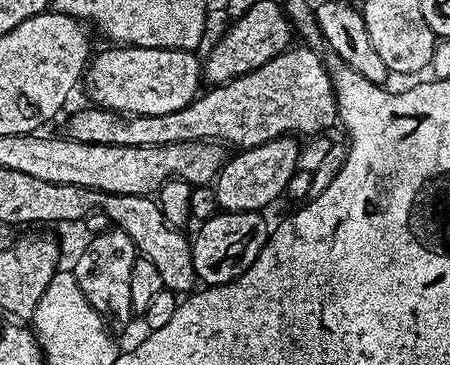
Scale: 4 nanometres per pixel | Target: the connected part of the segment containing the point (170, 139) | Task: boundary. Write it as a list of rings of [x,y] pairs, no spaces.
[[[290,47],[284,53],[275,55],[263,67],[253,69],[247,75],[239,75],[235,79],[225,81],[221,85],[206,88],[187,107],[179,111],[171,111],[167,115],[143,115],[134,117],[112,113],[109,109],[77,109],[69,117],[64,132],[70,141],[91,143],[92,145],[170,145],[171,143],[187,143],[188,141],[215,141],[226,146],[237,145],[238,150],[250,149],[256,145],[267,143],[276,137],[286,135],[321,135],[334,124],[338,124],[337,96],[329,78],[322,54],[312,53],[309,49]]]

